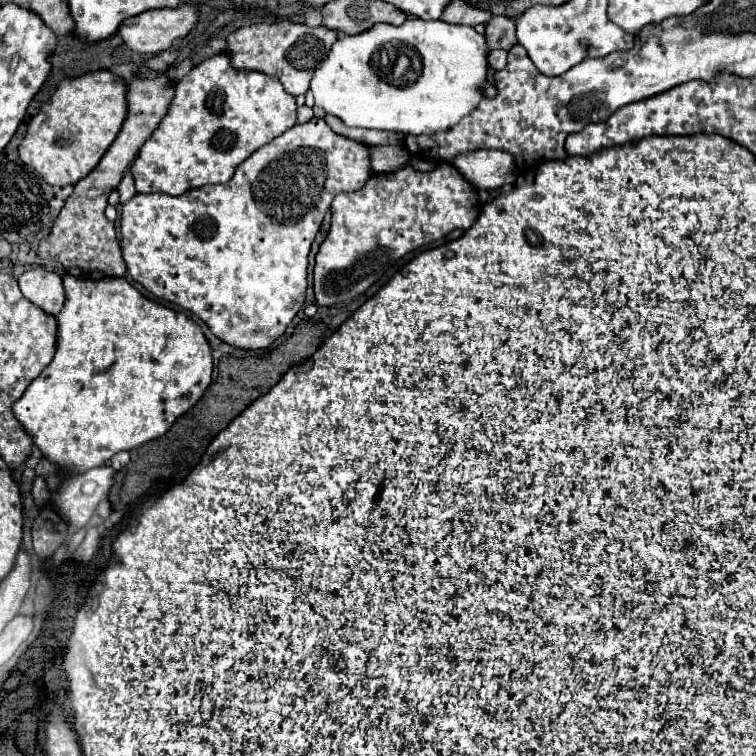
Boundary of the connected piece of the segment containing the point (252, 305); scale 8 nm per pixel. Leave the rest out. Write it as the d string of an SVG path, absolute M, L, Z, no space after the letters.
M324 118L296 124L256 150L226 184L194 188L182 196L136 194L128 200L120 216L128 274L154 296L200 316L220 340L238 348L266 348L286 332L304 304L310 244L334 196L362 188L370 174L366 144L332 132Z

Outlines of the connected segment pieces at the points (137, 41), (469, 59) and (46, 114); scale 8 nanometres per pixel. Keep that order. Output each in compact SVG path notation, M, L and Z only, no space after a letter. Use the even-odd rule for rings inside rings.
M182 4L178 8L166 8L166 10L148 10L148 12L142 12L138 16L132 16L132 18L126 18L120 28L118 28L118 34L120 38L124 40L124 44L138 52L138 54L148 54L148 56L154 56L154 54L160 54L164 50L168 50L172 46L172 42L180 36L186 36L198 22L198 12L196 12L196 6L194 4Z
M408 18L400 26L374 24L374 28L362 34L338 36L326 60L316 68L310 90L314 94L314 106L326 114L338 116L346 126L432 136L454 128L454 124L474 112L482 98L486 98L484 86L490 70L488 56L486 34L476 32L470 26L446 24L442 20L424 22L418 18Z
M96 70L66 78L30 120L26 136L18 146L20 160L32 166L54 188L76 184L100 162L102 154L120 132L124 118L126 82L120 76L108 70Z

